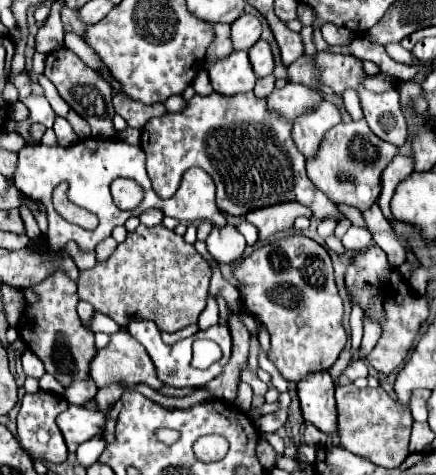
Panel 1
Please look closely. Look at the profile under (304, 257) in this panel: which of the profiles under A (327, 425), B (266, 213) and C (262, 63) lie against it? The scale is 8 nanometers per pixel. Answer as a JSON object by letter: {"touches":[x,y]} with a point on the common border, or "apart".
{"A":{"touches":[310,373]},"B":{"touches":[271,238]},"C":"apart"}

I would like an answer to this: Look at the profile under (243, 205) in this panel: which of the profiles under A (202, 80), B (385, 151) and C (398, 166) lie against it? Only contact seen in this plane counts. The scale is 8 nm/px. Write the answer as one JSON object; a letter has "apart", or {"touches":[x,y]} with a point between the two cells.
{"A":{"touches":[204,95]},"B":{"touches":[314,184]},"C":"apart"}

